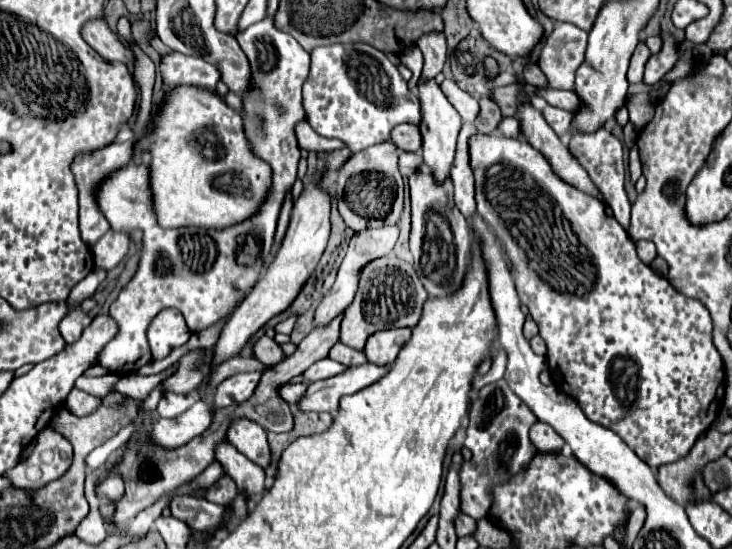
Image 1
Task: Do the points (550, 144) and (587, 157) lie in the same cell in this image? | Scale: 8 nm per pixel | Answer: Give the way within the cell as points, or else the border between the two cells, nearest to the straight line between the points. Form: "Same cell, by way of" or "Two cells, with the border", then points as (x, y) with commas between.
Two cells, with the border (566, 141), (571, 156), (574, 156), (575, 160), (578, 160), (578, 163), (585, 169), (587, 176), (590, 176), (600, 195)

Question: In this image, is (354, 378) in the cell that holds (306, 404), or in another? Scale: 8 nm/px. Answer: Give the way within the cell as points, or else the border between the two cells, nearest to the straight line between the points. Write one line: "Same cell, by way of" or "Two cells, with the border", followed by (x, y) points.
Same cell, by way of (340, 385)

